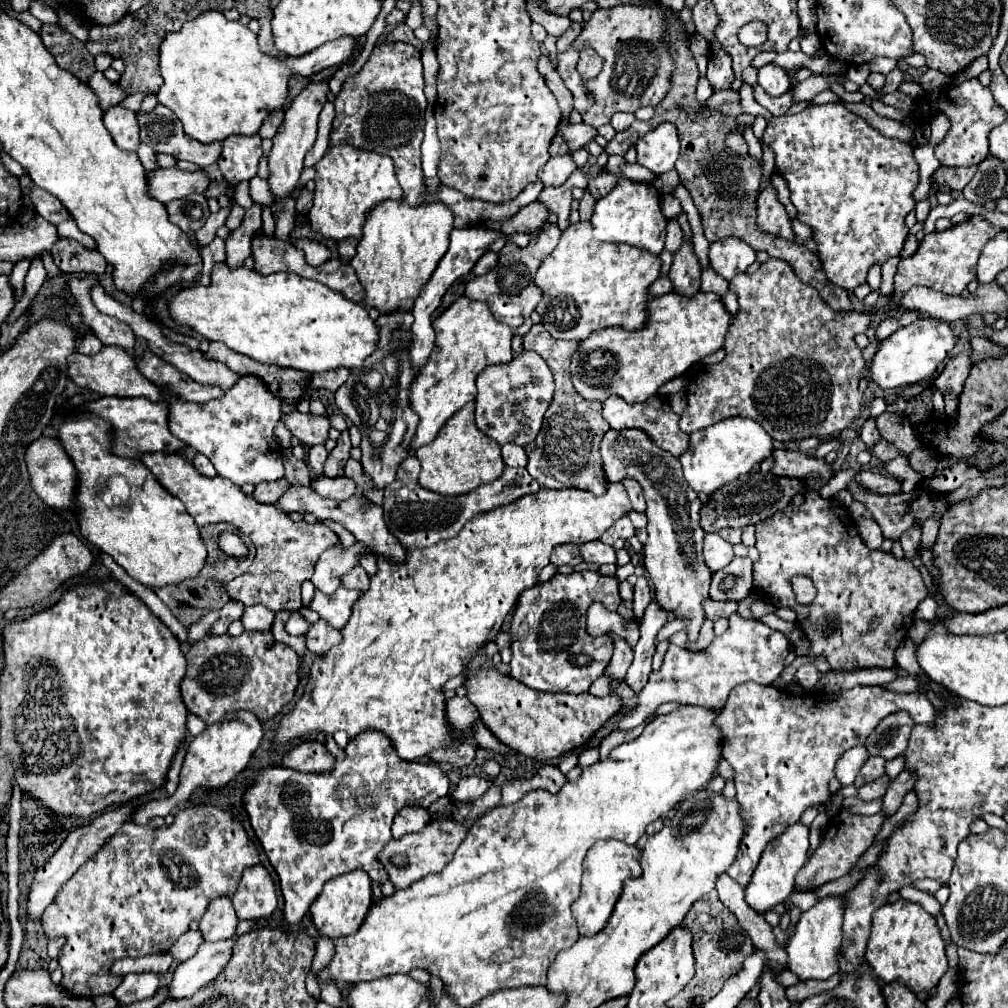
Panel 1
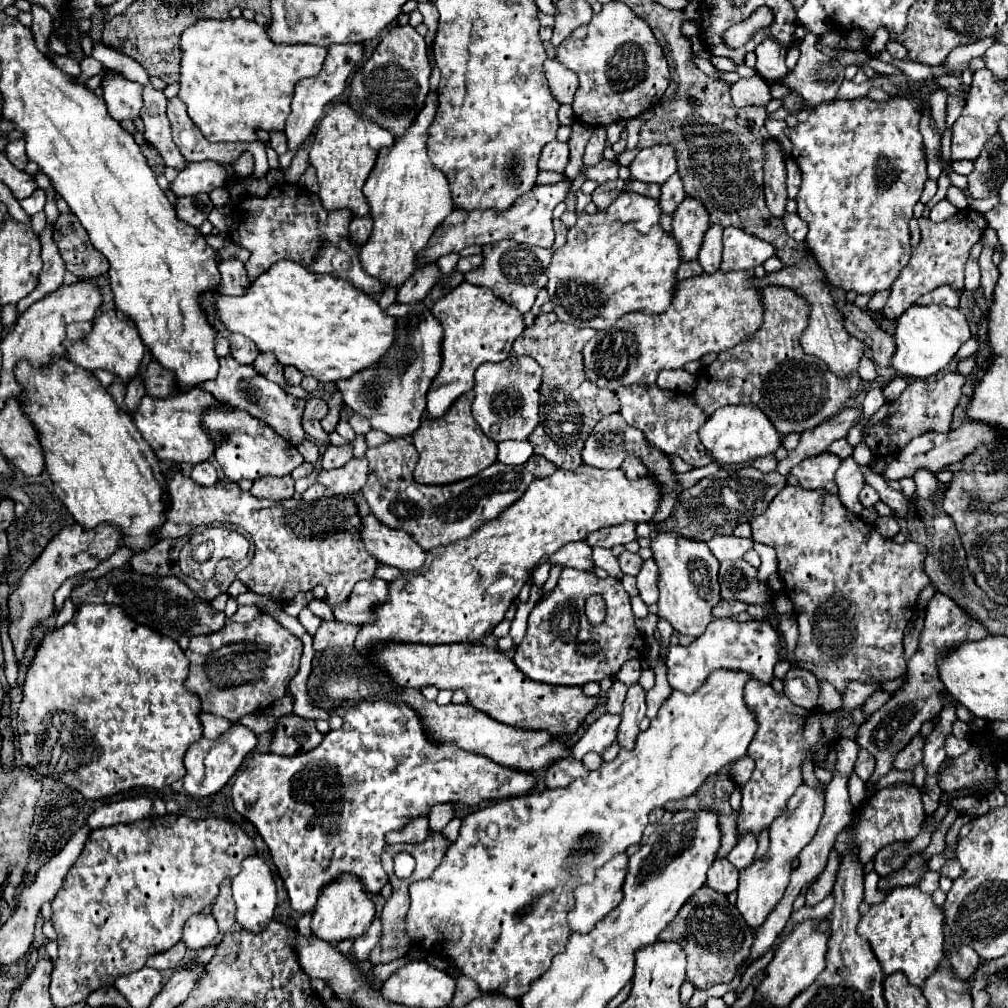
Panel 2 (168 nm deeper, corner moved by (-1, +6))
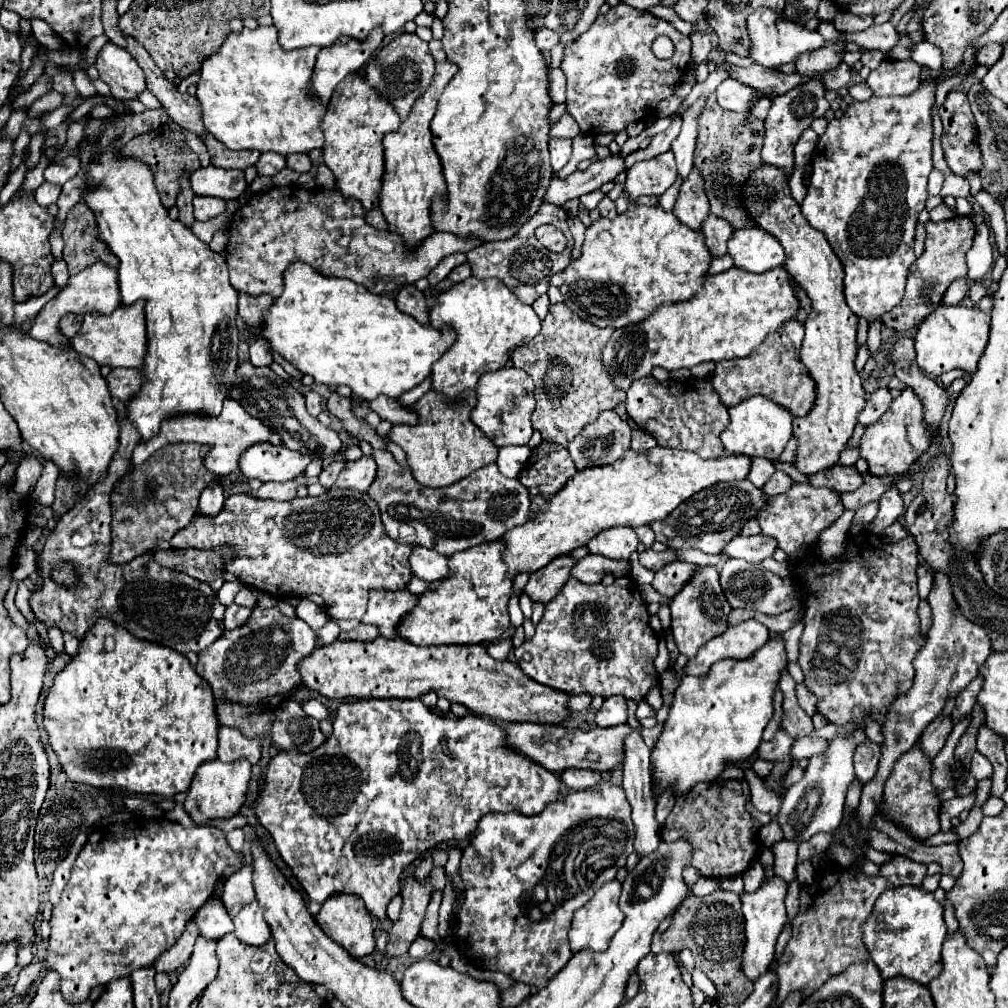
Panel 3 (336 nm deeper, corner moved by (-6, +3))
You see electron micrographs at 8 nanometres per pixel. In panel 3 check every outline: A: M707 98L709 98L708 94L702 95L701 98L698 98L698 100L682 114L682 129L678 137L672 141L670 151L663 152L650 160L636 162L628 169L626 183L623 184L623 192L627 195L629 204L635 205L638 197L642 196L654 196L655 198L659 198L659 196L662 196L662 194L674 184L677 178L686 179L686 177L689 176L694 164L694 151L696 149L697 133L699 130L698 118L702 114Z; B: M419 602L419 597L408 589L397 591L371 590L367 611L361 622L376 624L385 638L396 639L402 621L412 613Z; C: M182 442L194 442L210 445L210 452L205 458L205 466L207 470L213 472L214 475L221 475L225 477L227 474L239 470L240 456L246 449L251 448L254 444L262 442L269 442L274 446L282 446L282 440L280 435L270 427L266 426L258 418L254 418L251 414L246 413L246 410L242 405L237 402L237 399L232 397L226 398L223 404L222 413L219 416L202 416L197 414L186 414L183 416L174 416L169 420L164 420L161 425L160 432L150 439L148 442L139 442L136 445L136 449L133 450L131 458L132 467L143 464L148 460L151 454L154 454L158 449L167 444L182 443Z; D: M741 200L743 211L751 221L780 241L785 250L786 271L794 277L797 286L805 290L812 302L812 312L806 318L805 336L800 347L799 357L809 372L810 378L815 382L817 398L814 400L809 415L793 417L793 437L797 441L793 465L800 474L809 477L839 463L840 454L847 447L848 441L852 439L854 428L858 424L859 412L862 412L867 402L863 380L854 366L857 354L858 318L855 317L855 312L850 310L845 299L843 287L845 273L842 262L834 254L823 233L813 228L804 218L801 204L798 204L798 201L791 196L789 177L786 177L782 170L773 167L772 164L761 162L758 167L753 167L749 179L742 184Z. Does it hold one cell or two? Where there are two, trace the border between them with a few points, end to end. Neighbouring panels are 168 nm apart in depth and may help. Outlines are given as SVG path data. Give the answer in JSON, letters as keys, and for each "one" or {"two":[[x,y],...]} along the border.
{"A":{"two":[[671,150],[675,164],[679,177]]},"B":"one","C":"one","D":"one"}

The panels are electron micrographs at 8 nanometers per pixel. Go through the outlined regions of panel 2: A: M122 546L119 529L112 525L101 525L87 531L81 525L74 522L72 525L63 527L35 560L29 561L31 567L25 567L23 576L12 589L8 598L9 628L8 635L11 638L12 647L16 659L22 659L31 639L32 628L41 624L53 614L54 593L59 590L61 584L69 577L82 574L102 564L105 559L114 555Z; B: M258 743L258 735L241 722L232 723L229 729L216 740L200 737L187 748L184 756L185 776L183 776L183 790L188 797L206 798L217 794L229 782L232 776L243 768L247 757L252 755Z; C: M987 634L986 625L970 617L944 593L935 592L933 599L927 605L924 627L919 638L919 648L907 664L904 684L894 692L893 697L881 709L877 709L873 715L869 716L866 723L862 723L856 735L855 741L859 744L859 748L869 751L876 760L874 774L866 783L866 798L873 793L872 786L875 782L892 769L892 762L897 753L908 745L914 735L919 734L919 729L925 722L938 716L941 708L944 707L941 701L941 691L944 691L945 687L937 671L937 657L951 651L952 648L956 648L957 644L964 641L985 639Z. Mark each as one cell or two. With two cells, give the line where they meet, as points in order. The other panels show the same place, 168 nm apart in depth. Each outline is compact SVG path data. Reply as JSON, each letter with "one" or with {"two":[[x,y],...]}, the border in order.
{"A":"one","B":"one","C":"one"}

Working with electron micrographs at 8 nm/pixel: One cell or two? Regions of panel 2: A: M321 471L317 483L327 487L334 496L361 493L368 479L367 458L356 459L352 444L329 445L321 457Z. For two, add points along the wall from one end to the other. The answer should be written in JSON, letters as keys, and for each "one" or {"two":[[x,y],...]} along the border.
{"A":{"two":[[353,458],[336,468],[322,469]]}}

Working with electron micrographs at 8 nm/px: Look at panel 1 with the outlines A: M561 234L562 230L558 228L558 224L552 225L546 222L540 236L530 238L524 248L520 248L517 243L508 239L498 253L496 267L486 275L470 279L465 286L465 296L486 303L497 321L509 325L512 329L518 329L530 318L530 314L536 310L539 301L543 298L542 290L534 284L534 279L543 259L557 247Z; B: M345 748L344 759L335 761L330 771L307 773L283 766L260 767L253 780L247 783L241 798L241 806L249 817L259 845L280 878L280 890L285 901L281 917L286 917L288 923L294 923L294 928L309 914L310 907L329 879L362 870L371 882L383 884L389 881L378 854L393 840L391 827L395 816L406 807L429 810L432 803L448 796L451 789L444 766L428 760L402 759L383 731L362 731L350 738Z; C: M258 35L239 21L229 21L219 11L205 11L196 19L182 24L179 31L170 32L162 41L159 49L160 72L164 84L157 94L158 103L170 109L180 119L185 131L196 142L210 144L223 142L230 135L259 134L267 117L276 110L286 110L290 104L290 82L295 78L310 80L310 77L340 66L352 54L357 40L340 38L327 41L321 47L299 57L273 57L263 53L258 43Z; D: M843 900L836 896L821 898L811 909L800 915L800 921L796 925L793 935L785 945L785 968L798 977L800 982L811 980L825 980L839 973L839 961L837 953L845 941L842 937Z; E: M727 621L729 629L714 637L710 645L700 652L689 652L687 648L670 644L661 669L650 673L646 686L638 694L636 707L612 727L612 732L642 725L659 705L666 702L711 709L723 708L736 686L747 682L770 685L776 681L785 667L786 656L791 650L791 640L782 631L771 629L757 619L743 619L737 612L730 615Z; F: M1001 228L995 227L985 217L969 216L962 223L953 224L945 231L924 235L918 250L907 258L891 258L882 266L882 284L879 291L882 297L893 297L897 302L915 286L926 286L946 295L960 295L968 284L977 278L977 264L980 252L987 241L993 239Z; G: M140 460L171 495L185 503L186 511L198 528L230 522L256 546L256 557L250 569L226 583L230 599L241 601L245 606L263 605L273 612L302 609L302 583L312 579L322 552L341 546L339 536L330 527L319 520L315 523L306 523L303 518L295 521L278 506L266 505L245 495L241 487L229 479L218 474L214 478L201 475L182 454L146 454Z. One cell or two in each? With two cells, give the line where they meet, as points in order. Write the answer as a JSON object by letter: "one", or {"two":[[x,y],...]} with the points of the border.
{"A":"one","B":"one","C":"one","D":"one","E":"one","F":{"two":[[900,258],[896,266],[892,296]]},"G":"one"}

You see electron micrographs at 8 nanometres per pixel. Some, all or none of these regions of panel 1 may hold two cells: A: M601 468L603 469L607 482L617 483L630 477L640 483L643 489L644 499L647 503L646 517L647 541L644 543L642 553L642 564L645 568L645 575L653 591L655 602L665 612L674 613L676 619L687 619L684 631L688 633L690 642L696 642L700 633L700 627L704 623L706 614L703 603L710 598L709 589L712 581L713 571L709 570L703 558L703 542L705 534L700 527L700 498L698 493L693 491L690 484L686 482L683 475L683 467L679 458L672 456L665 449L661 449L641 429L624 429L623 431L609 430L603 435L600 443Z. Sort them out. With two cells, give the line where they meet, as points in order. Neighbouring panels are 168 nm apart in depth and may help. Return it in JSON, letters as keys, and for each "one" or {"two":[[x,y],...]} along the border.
{"A":"one"}

